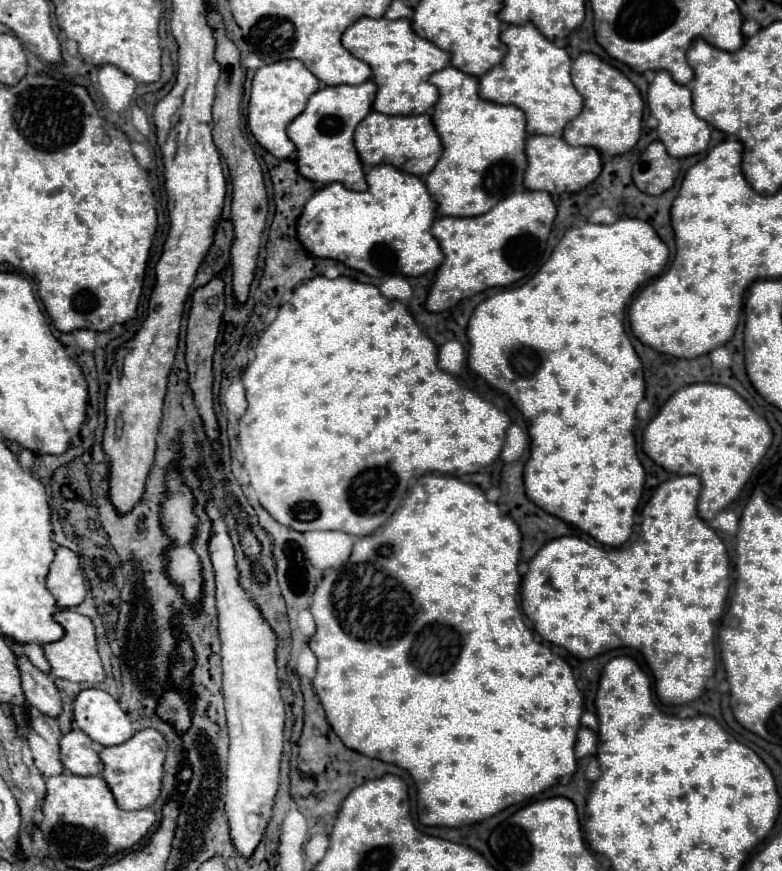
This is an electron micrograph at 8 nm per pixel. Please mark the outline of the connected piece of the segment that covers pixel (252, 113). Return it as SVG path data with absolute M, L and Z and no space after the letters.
M297 59L277 61L261 67L253 77L251 101L249 101L249 129L263 149L277 159L289 159L295 155L295 145L287 137L287 125L305 109L307 99L319 89L319 79Z

